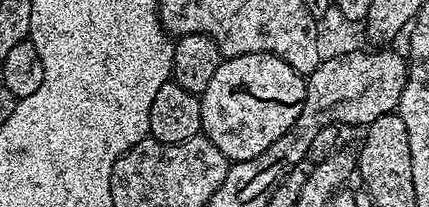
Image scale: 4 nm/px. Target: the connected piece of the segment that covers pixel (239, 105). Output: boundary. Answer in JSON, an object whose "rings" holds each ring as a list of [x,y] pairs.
{"rings":[[[243,54],[237,58],[224,58],[218,72],[214,72],[210,84],[206,84],[204,93],[199,95],[202,108],[202,124],[200,125],[203,137],[208,138],[218,148],[218,152],[225,154],[229,163],[242,160],[254,160],[254,156],[262,156],[282,132],[298,120],[302,112],[302,104],[306,100],[306,78],[290,68],[286,60],[273,54]]]}

